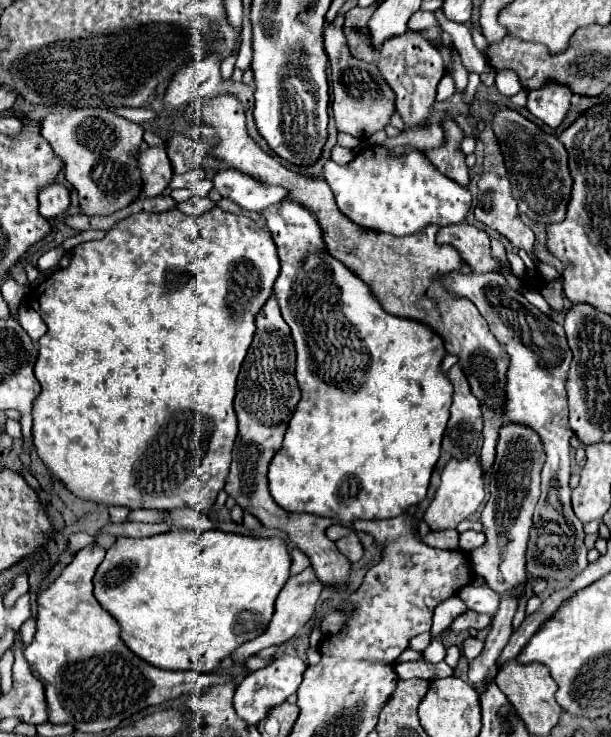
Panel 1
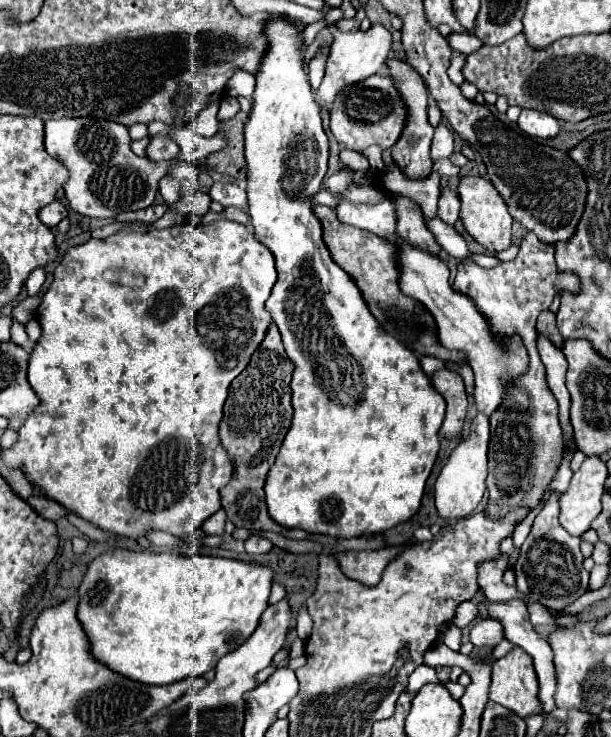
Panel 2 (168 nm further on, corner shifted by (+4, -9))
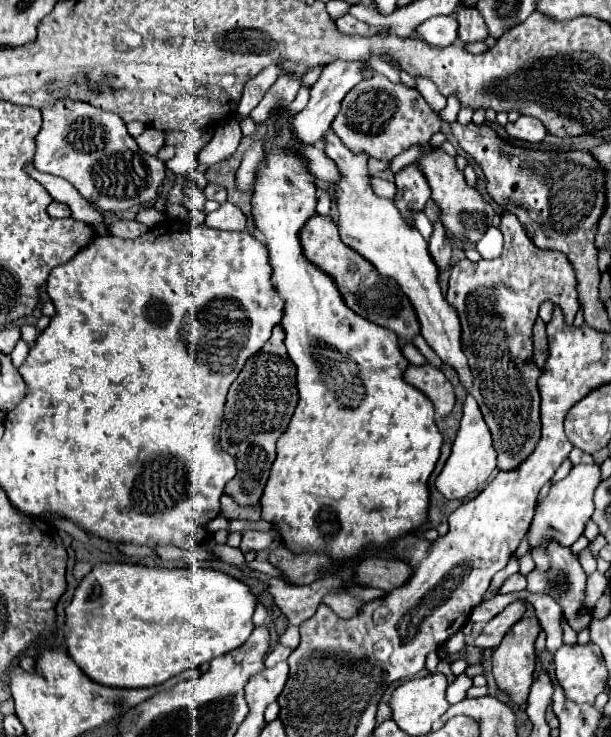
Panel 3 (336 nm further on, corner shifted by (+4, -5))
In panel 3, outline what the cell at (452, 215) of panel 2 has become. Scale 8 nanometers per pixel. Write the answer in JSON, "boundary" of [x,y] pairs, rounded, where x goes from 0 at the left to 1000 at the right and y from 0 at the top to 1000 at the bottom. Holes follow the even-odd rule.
{"boundary":[[[720,292],[717,297],[707,303],[710,313],[707,313],[707,322],[704,322],[704,343],[714,354],[714,360],[720,362],[720,368],[727,368],[727,362],[736,357],[736,346],[740,346],[740,335],[736,335],[736,327],[730,322],[730,311],[720,300]]]}

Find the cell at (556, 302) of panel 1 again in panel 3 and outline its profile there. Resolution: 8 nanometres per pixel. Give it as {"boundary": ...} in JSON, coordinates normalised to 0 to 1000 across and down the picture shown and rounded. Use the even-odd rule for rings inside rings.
{"boundary":[[[881,430],[874,441],[874,493],[890,498],[897,490],[897,460],[894,460],[894,438]]]}

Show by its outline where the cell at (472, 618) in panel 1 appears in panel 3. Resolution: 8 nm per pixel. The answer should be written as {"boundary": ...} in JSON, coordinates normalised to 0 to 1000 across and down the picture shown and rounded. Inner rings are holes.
{"boundary":[[[841,815],[835,818],[822,832],[815,832],[809,840],[802,840],[795,845],[795,851],[789,853],[789,859],[782,864],[763,863],[761,871],[766,877],[786,878],[786,881],[799,881],[799,878],[812,878],[818,875],[822,864],[828,862],[828,856],[845,845],[851,843],[858,832],[858,818],[854,815]]]}

